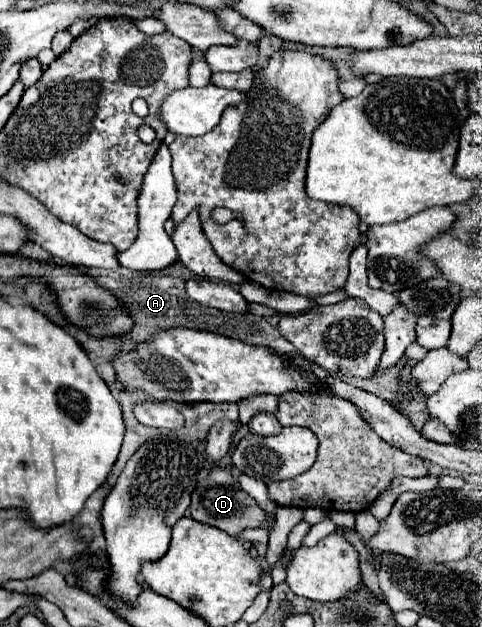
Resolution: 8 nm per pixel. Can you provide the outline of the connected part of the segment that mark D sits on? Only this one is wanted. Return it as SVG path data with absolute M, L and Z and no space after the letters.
M213 466L211 472L207 474L207 478L199 480L193 494L191 494L191 518L209 526L215 526L231 536L239 536L245 528L265 528L273 524L273 514L265 512L237 482L237 478L233 478L231 470L221 468L221 466Z

